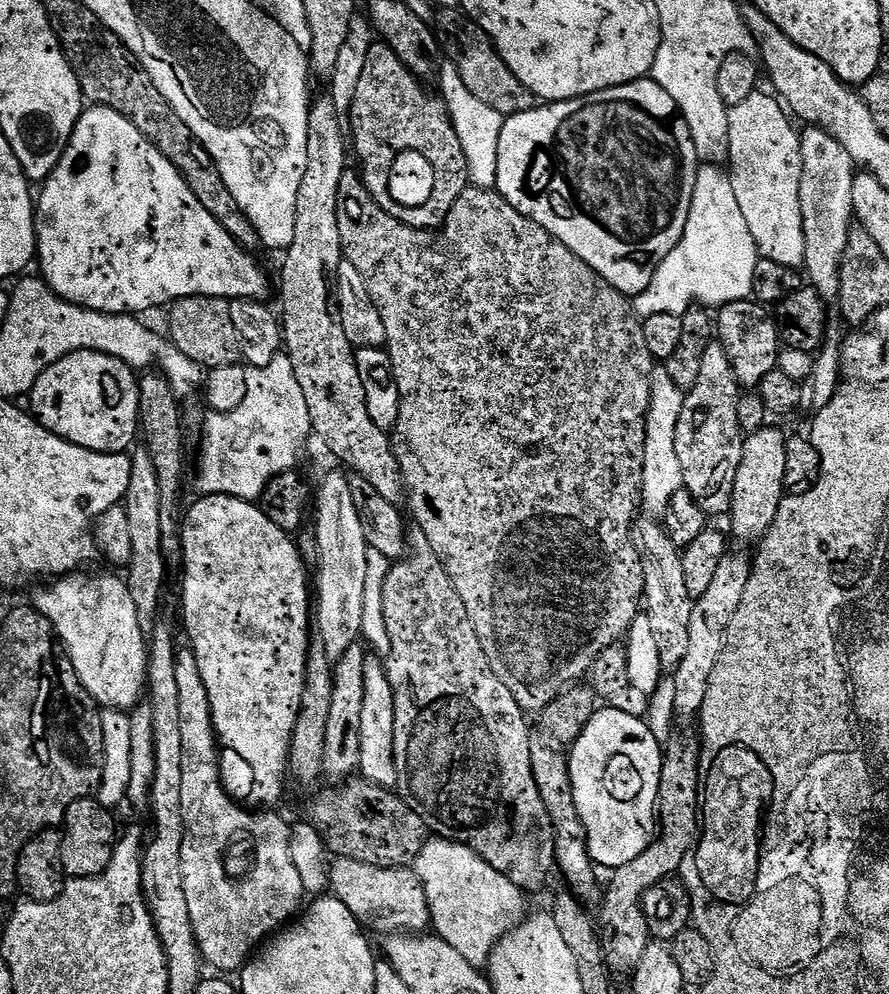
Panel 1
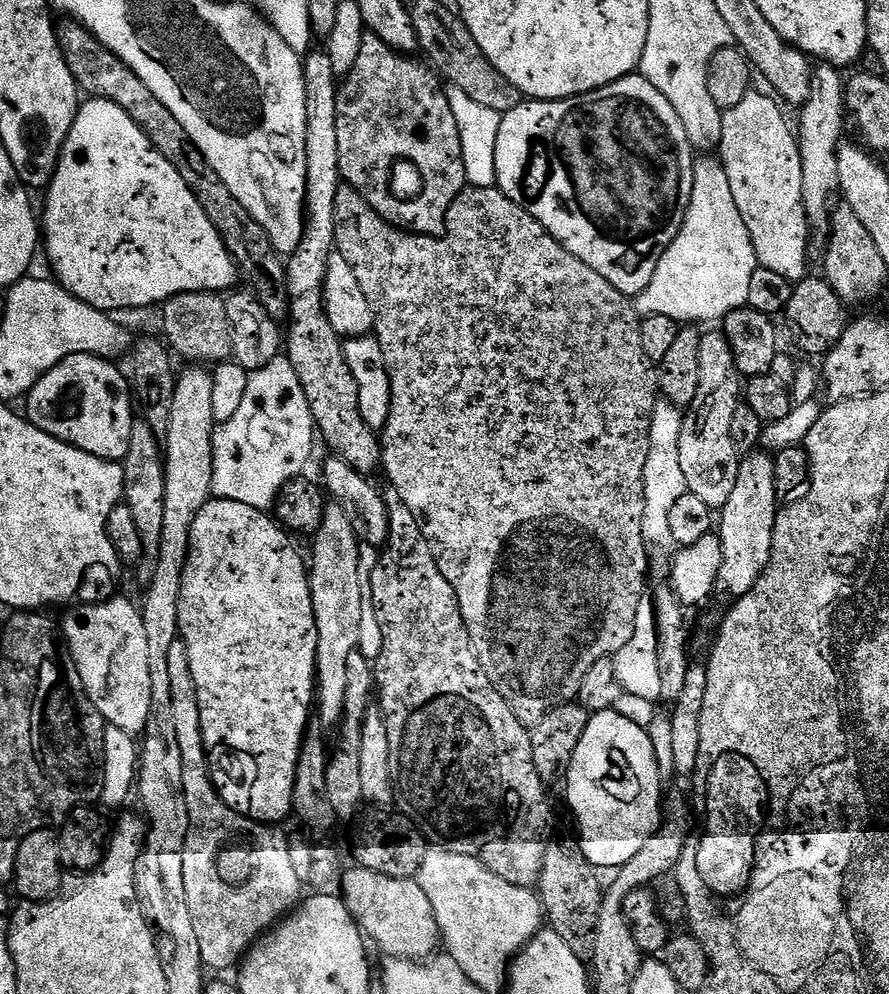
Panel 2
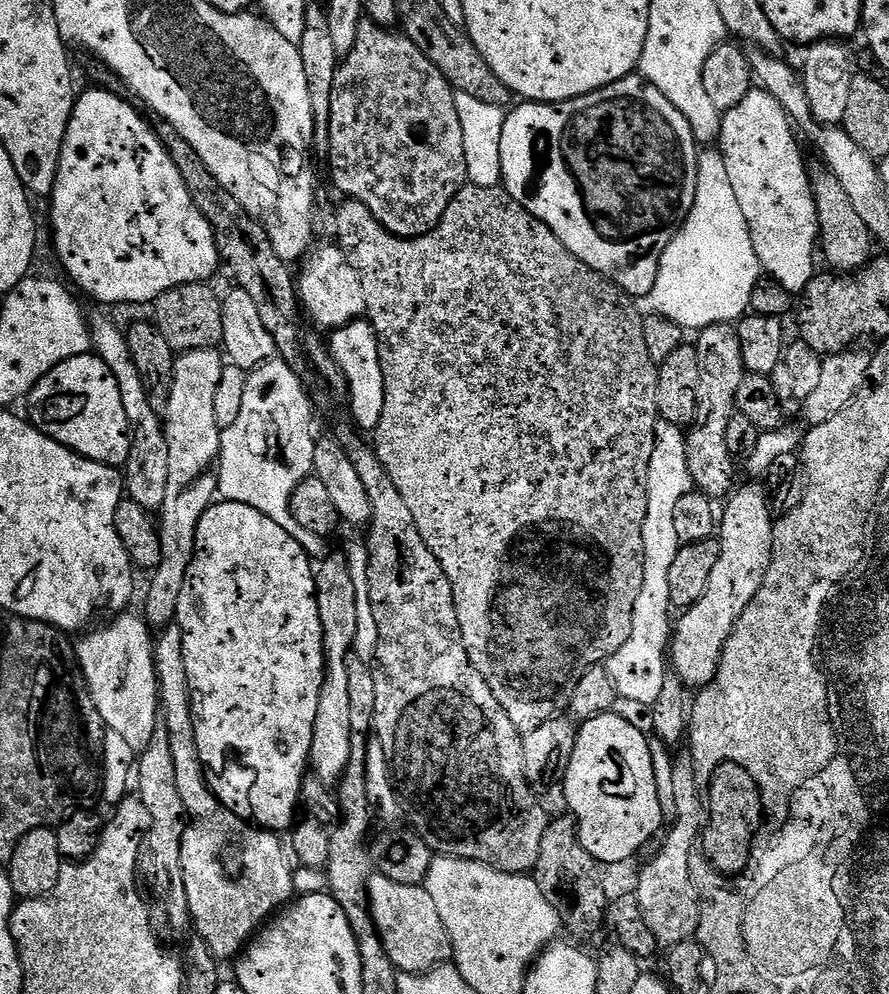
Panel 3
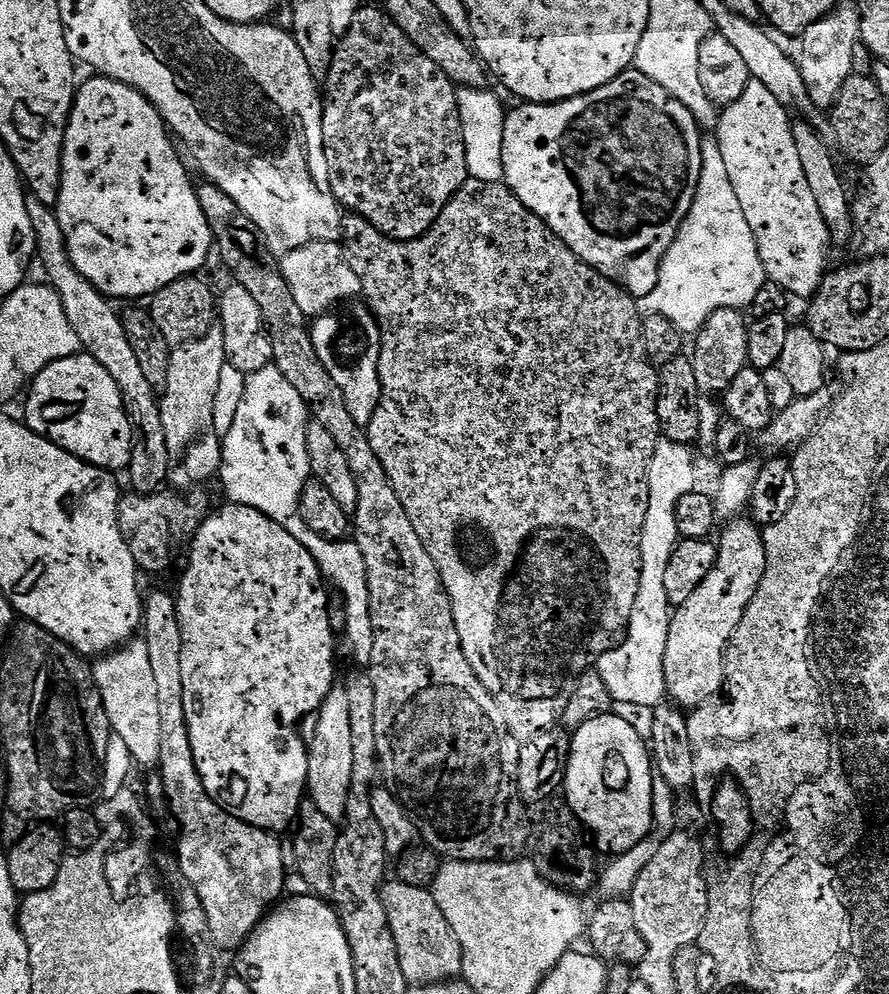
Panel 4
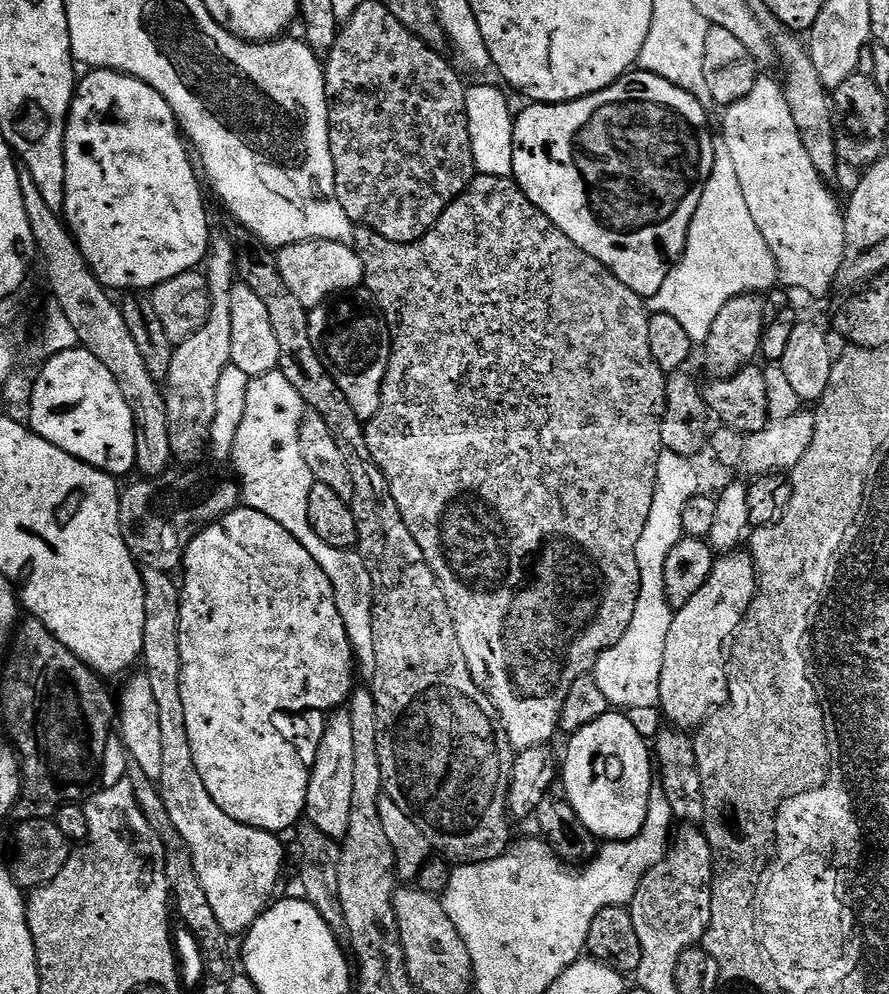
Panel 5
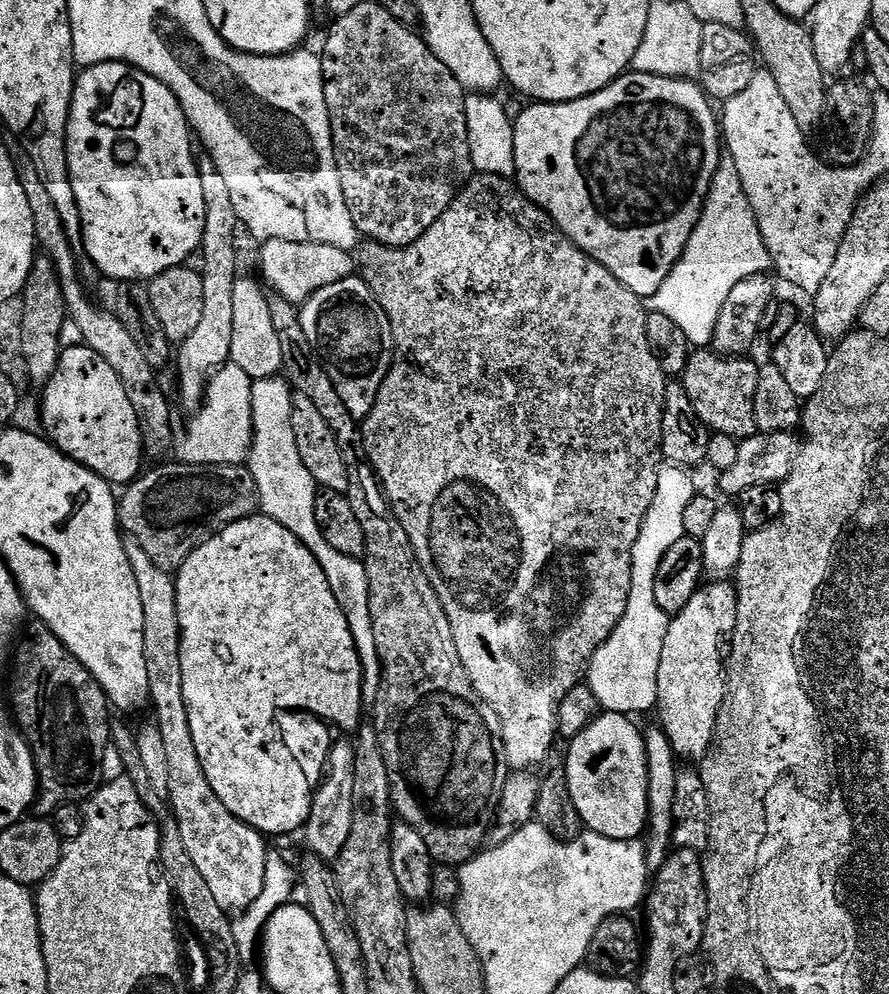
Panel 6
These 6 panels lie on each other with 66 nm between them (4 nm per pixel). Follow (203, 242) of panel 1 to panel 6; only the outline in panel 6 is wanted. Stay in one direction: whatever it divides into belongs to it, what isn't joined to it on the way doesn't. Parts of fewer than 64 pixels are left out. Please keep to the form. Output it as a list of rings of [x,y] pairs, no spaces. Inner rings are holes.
[[[115,60],[90,66],[75,77],[72,106],[68,110],[68,131],[64,134],[64,149],[68,155],[68,180],[72,183],[74,198],[80,211],[80,231],[84,252],[88,256],[87,259],[96,265],[97,273],[104,275],[105,272],[112,282],[149,282],[172,267],[187,265],[190,261],[188,259],[195,252],[197,255],[201,251],[206,226],[206,201],[202,198],[202,178],[198,160],[195,155],[192,157],[193,140],[194,136],[188,127],[188,120],[174,94],[162,82],[158,82],[158,78],[146,74],[141,68]]]

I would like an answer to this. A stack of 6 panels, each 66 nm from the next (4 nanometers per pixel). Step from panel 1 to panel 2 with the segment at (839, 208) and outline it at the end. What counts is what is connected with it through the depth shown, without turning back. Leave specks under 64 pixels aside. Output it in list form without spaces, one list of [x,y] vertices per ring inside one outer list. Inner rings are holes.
[[[820,64],[813,69],[811,90],[801,105],[800,122],[796,128],[799,156],[802,158],[802,200],[808,227],[820,238],[827,237],[832,226],[832,196],[839,193],[841,170],[839,146],[843,141],[846,120],[846,84],[839,69]]]

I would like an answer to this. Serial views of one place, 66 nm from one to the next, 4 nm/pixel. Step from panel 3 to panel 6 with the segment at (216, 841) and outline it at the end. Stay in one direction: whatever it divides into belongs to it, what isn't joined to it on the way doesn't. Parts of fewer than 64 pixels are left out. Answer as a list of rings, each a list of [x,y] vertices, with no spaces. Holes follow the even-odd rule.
[[[134,542],[127,545],[128,557],[130,558],[130,566],[134,570],[134,578],[138,578],[138,594],[142,594],[142,614],[144,615],[144,653],[146,654],[146,674],[150,678],[150,708],[156,711],[154,722],[158,726],[158,730],[162,734],[162,746],[166,749],[166,774],[168,775],[168,798],[167,803],[170,810],[176,815],[178,826],[182,830],[182,842],[186,842],[186,850],[190,854],[190,858],[194,862],[194,866],[198,868],[198,874],[202,874],[202,878],[206,880],[206,886],[210,886],[210,894],[214,896],[214,902],[218,902],[218,906],[224,908],[229,914],[239,914],[245,908],[249,908],[254,902],[254,898],[258,898],[258,894],[262,892],[262,882],[266,880],[266,858],[270,851],[270,844],[261,833],[255,828],[244,823],[234,814],[230,814],[230,810],[226,810],[226,806],[222,806],[222,802],[218,798],[218,794],[214,794],[214,790],[210,786],[210,782],[206,782],[202,766],[198,762],[198,754],[194,750],[194,737],[190,735],[190,722],[186,714],[186,702],[182,698],[182,666],[180,665],[180,627],[178,626],[178,602],[176,601],[176,582],[169,573],[163,572],[158,566],[154,566],[154,562],[150,558],[150,554],[146,554],[146,550],[142,550]]]

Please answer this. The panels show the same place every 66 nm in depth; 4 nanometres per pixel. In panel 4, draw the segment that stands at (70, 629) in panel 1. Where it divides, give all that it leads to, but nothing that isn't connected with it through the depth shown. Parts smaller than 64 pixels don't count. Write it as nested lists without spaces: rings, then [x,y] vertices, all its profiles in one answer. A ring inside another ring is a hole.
[[[133,638],[119,650],[105,654],[92,664],[92,677],[102,694],[102,702],[106,706],[108,724],[114,735],[126,742],[133,761],[144,768],[159,765],[162,754],[162,721],[158,714],[158,689],[154,682],[154,669],[150,667],[150,653],[146,650],[143,638]]]

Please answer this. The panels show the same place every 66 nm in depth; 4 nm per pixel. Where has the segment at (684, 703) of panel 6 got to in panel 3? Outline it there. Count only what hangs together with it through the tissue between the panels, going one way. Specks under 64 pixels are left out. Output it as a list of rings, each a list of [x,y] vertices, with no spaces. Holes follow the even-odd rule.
[[[748,482],[745,488],[737,487],[727,497],[728,505],[722,508],[722,519],[718,524],[718,539],[720,541],[720,553],[714,571],[710,573],[710,582],[706,582],[706,594],[698,598],[698,602],[691,604],[683,613],[680,621],[674,624],[670,643],[670,668],[680,677],[681,682],[689,689],[699,690],[711,684],[716,676],[716,671],[722,658],[722,650],[738,622],[738,618],[750,606],[754,594],[762,586],[766,578],[766,570],[770,570],[772,561],[772,526],[774,513],[768,502],[768,494],[765,485],[760,482]]]

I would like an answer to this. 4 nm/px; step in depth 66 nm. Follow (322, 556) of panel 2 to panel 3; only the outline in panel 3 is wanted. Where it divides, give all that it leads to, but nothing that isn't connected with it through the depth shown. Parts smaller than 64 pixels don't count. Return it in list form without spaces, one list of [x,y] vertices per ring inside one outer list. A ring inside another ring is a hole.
[[[347,555],[328,556],[316,572],[316,601],[322,618],[324,634],[324,681],[318,698],[310,768],[326,785],[339,785],[350,762],[350,670],[348,661],[353,655],[358,634],[358,594],[354,578],[348,569]]]

